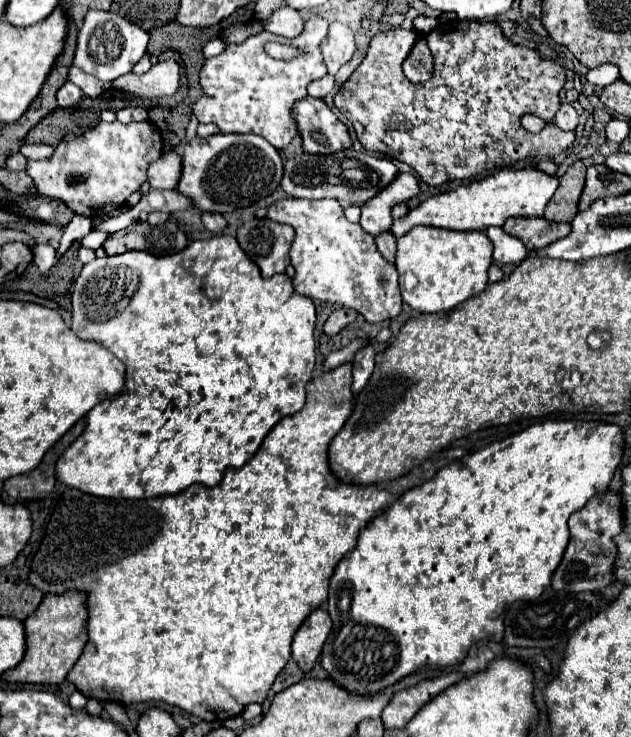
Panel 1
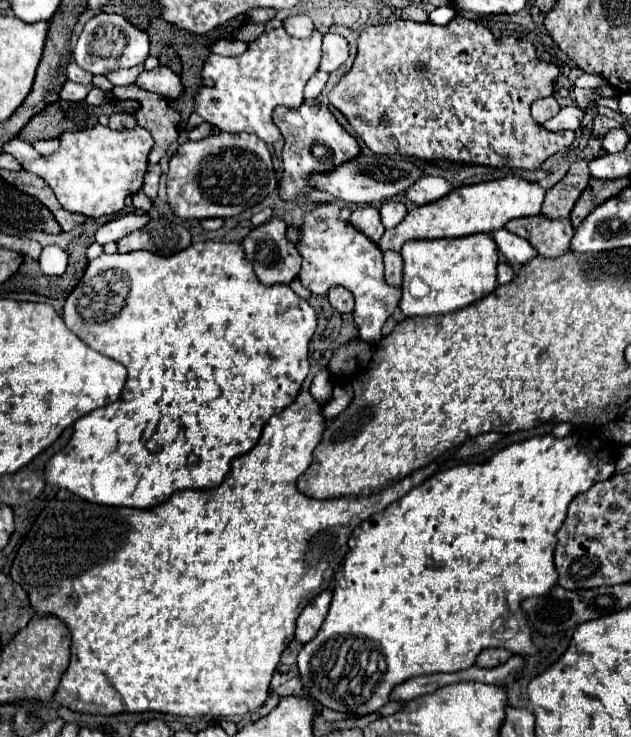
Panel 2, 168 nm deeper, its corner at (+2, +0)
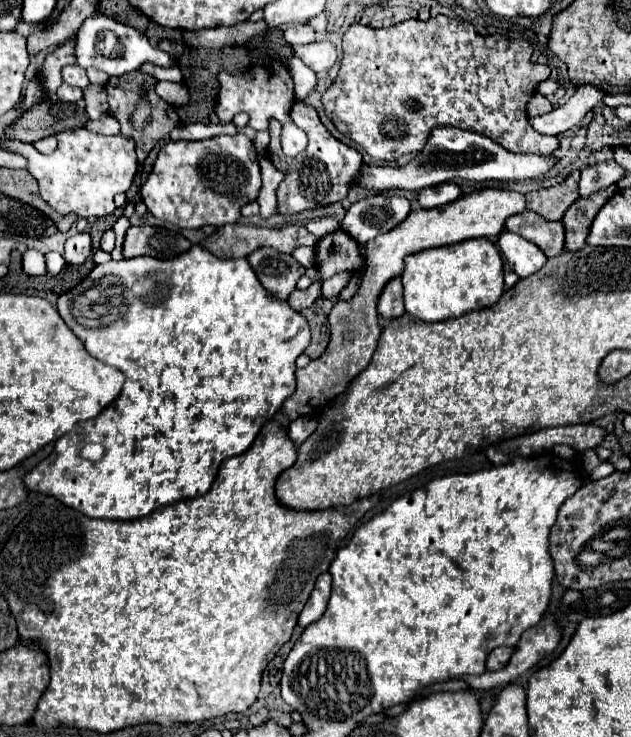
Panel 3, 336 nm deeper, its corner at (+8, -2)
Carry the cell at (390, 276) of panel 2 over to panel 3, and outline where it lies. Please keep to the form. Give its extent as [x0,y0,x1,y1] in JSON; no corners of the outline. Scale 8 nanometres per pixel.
[378,278,404,318]

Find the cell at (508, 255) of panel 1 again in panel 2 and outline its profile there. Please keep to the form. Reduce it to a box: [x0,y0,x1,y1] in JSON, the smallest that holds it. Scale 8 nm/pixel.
[492,228,538,266]

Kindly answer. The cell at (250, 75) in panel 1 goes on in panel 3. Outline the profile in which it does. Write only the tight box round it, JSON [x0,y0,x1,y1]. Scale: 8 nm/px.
[214,58,308,156]

